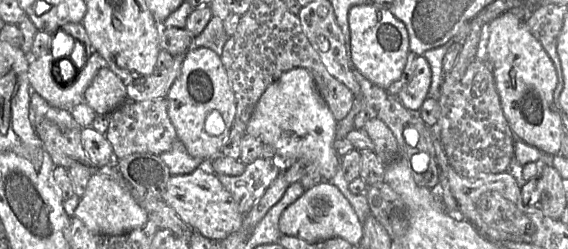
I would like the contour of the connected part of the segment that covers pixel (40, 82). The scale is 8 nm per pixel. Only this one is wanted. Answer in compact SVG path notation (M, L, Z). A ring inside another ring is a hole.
M62 44L60 51L55 52L55 50L52 50L51 52L53 53L51 54L49 52L39 57L32 57L28 69L31 90L42 96L54 107L70 111L72 107L84 102L84 92L91 84L98 71L103 67L108 67L107 62L98 52L94 52L90 55L81 68L77 68L74 62L70 60L71 56L76 59L77 54L75 55L70 52L63 51ZM57 66L59 67L58 73L62 81L66 80L63 76L67 77L71 72L74 73L74 77L69 80L69 83L63 84L59 79L57 74Z

